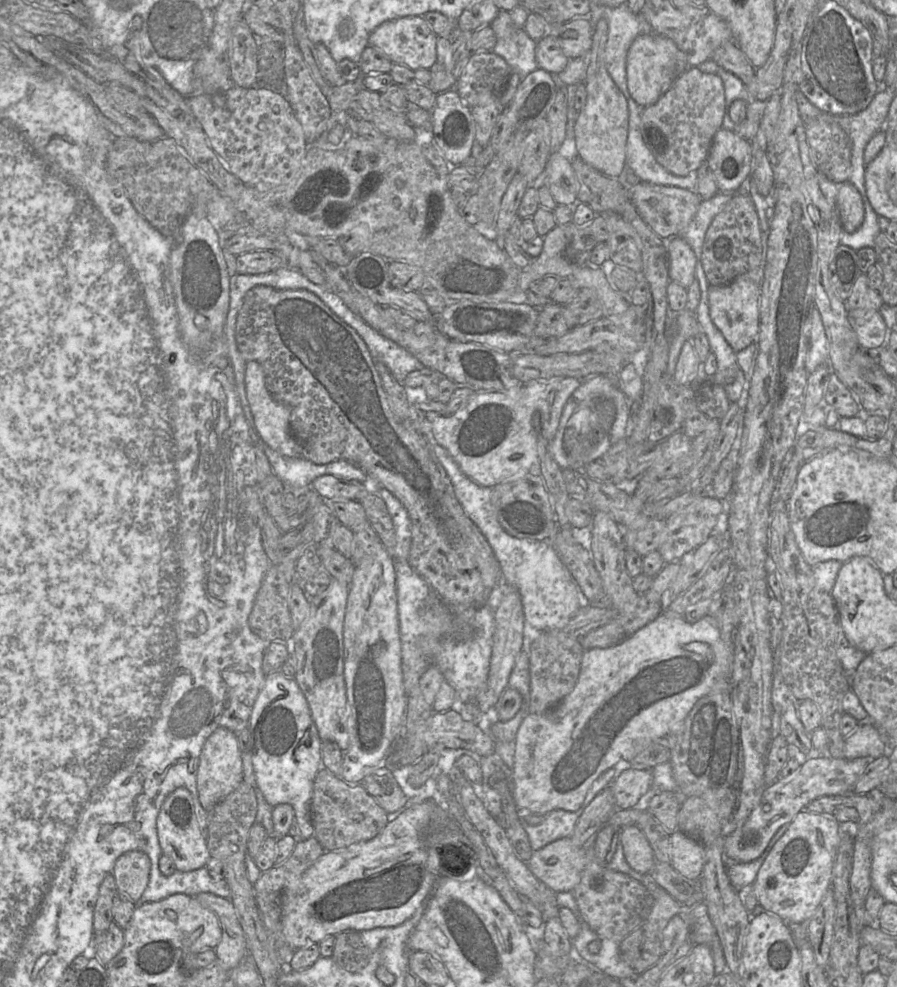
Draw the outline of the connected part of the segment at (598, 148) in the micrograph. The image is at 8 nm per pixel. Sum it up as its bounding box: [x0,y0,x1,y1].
[574,19,628,178]

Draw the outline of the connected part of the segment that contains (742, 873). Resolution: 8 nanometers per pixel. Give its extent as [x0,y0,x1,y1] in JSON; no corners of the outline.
[726,825,788,895]

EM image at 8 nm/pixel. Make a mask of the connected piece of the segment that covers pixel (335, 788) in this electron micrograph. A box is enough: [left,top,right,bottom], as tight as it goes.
[310,766,392,851]

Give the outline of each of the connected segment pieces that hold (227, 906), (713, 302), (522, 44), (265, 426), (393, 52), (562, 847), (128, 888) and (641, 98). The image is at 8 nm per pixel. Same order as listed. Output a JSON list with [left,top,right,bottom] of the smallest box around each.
[[195,893,248,970],[709,274,761,353],[490,9,537,79],[245,361,301,457],[368,16,437,71],[526,837,585,892],[112,850,151,902],[626,33,690,107]]

